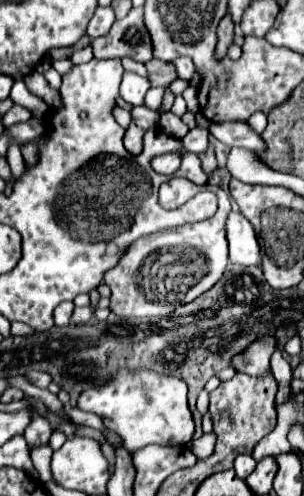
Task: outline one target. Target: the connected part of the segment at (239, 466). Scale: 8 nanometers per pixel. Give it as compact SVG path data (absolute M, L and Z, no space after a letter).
M238 456L236 460L234 460L234 470L236 470L236 474L240 476L240 478L246 478L252 470L256 468L256 460L252 458L252 456Z

